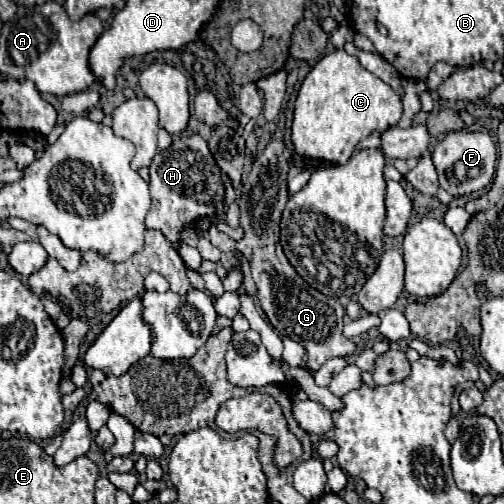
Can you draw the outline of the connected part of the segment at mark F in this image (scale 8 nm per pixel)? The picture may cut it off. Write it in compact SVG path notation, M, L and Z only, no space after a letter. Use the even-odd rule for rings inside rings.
M451 132L431 150L431 160L435 164L439 186L447 190L451 196L471 196L473 192L483 190L491 184L495 172L497 150L487 132Z

